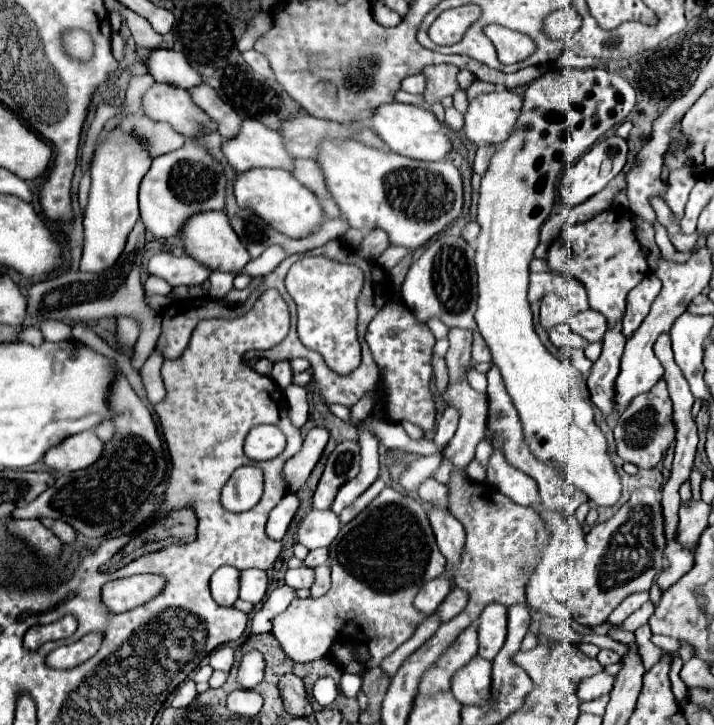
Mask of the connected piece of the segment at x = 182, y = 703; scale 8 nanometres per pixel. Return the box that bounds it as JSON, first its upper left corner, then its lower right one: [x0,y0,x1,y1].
[170,679,198,707]

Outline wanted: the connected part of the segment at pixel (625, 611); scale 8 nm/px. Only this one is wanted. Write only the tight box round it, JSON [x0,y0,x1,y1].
[610,593,650,625]

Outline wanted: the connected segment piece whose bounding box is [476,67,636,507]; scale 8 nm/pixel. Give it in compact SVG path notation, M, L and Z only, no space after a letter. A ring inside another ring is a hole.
M562 67L558 71L546 71L534 79L524 91L524 105L516 119L510 137L498 147L490 159L490 167L482 175L478 217L480 235L476 239L476 267L478 267L478 311L476 323L482 333L494 365L502 371L506 389L520 413L524 427L524 437L530 451L548 463L560 467L562 475L582 489L598 507L612 505L620 499L620 477L606 453L606 439L594 423L592 407L584 401L578 381L582 373L574 369L568 361L556 359L546 351L540 337L534 331L530 303L526 299L528 291L528 265L534 257L534 249L540 243L540 227L548 219L554 205L554 187L558 177L566 167L578 161L590 147L614 125L626 121L628 113L634 109L636 91L618 73L606 69L574 69Z

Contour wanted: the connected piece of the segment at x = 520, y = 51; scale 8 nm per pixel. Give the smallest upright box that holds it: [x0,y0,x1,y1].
[484,24,536,63]

